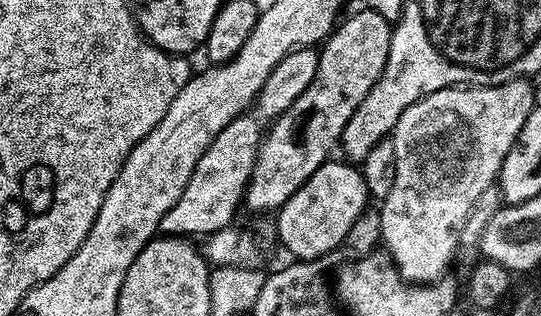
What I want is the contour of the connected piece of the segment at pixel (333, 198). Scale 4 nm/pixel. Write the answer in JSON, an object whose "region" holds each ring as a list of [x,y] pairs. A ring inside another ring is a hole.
{"region":[[[325,162],[278,210],[276,228],[286,251],[300,262],[320,260],[343,245],[354,218],[369,207],[370,197],[364,173],[351,163]]]}

